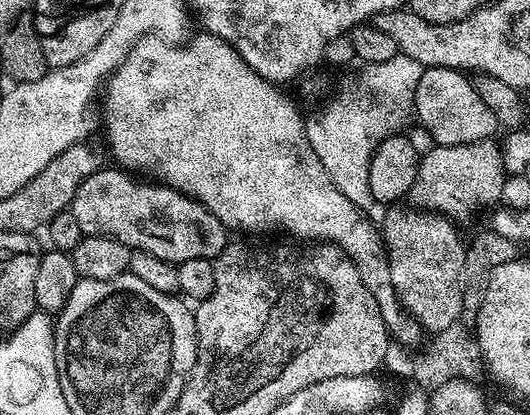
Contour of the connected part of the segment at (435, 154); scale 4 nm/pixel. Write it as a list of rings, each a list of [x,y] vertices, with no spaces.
[[[497,140],[434,145],[421,154],[416,183],[412,183],[408,201],[415,210],[437,211],[455,223],[463,223],[485,209],[493,210],[501,202],[507,176]]]

